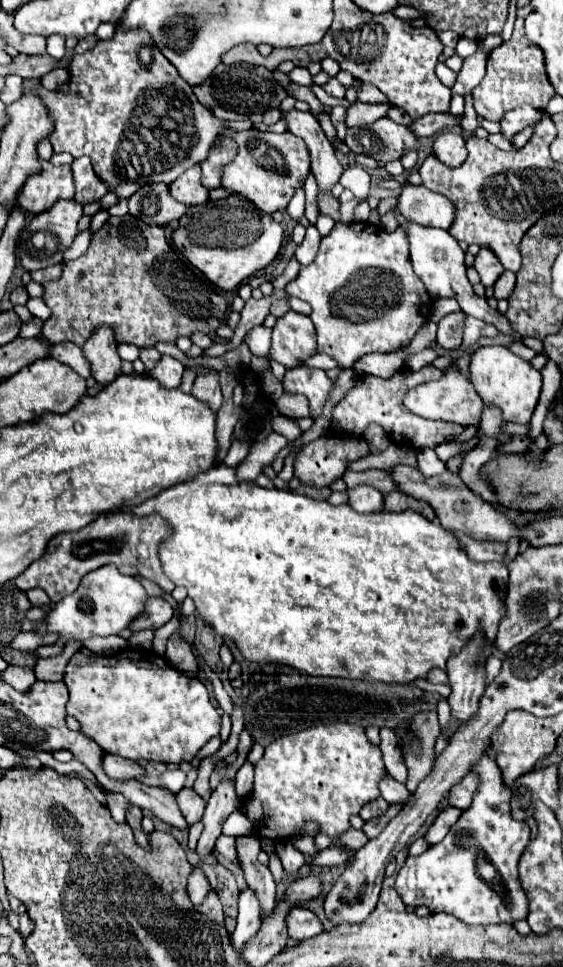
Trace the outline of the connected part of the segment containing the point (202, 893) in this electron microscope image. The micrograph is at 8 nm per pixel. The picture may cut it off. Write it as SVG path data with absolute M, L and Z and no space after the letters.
M194 865L190 877L188 877L188 897L192 901L192 905L202 905L202 901L206 899L206 893L210 893L210 883L204 875L204 871L200 869L200 865Z

